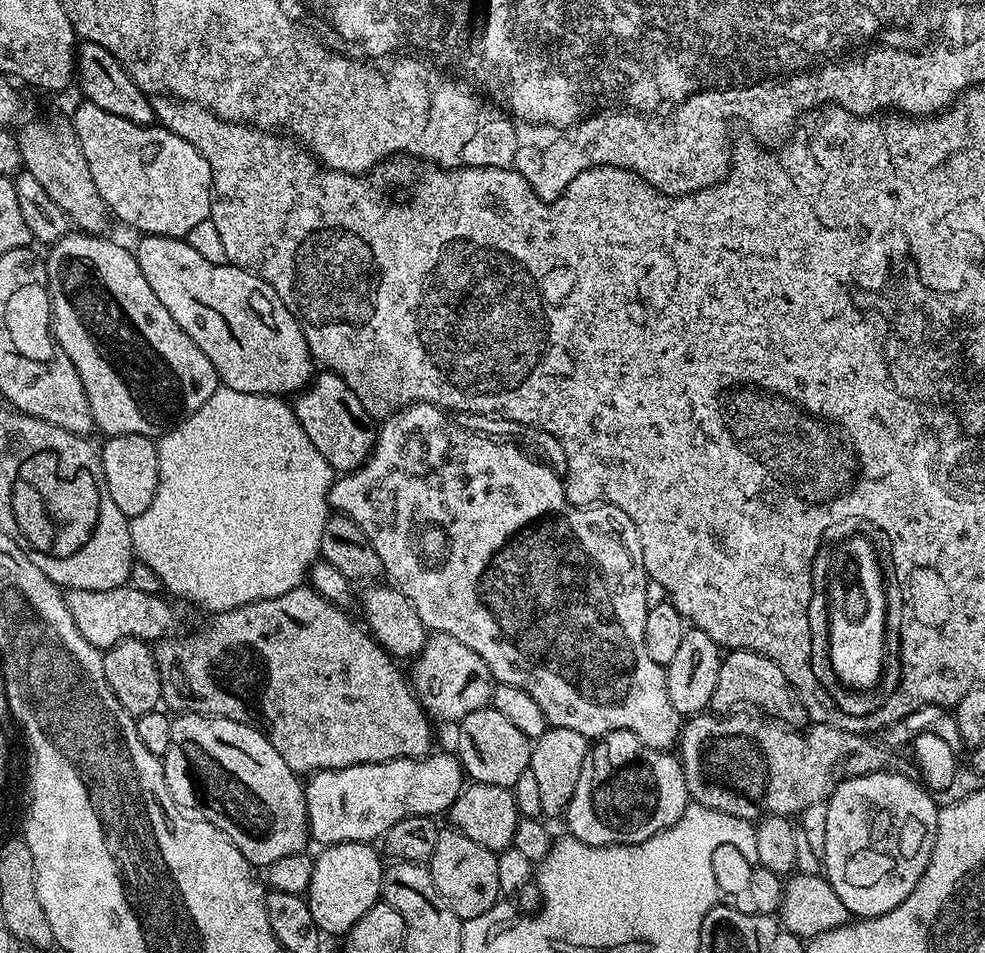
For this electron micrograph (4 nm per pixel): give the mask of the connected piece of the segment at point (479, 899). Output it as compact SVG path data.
M451 826L445 827L438 834L430 867L438 894L442 894L450 910L454 910L454 914L458 914L461 921L478 918L478 914L486 914L486 910L490 910L490 906L494 906L501 899L497 853L486 850L486 846L478 846L478 842L466 838L466 834L457 832Z

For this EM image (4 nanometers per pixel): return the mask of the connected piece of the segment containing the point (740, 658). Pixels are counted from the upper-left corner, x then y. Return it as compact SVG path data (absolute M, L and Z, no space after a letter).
M732 650L721 659L718 686L714 686L711 711L720 714L737 706L751 706L789 726L800 726L808 720L804 703L786 678L786 674L782 674L782 670L773 660L757 652Z

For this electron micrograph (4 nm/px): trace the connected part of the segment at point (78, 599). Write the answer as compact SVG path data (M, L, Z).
M131 586L114 590L74 590L67 589L63 593L70 616L86 642L95 648L107 650L123 640L143 640L159 642L173 631L176 624L176 612L163 600L160 594L142 594L142 590L134 590Z

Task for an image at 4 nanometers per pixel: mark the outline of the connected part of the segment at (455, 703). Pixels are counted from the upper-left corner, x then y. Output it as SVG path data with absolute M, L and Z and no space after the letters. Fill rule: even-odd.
M432 632L411 664L410 683L429 717L459 722L466 718L466 714L489 707L493 699L492 671L474 650L470 650L470 646L462 646L462 642L450 638L450 634Z

